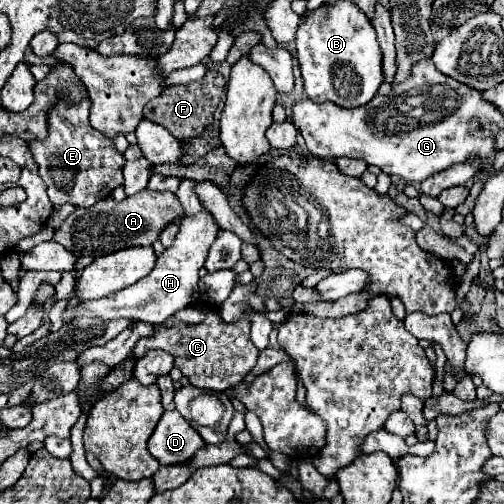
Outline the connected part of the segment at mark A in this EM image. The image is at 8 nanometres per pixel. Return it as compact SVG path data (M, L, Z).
M143 189L141 193L127 197L123 201L113 201L111 197L105 197L103 201L95 203L93 207L87 209L75 209L65 223L55 231L51 241L61 243L67 251L75 255L87 255L87 257L99 257L99 255L109 255L119 249L127 247L147 247L153 245L159 239L159 233L171 223L179 221L183 217L183 207L179 205L177 195L173 193L161 193L161 191L151 191Z

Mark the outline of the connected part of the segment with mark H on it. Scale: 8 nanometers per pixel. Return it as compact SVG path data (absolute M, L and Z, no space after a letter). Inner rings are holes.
M203 209L203 213L197 213L195 217L185 217L179 223L179 233L169 249L163 251L163 255L157 259L155 269L137 281L135 285L115 293L113 297L105 299L95 299L85 305L75 307L75 317L105 317L105 319L115 319L115 317L129 317L135 321L145 321L145 323L163 323L167 321L175 311L195 303L199 299L199 271L207 259L207 253L219 233L219 225L215 223L213 215Z

